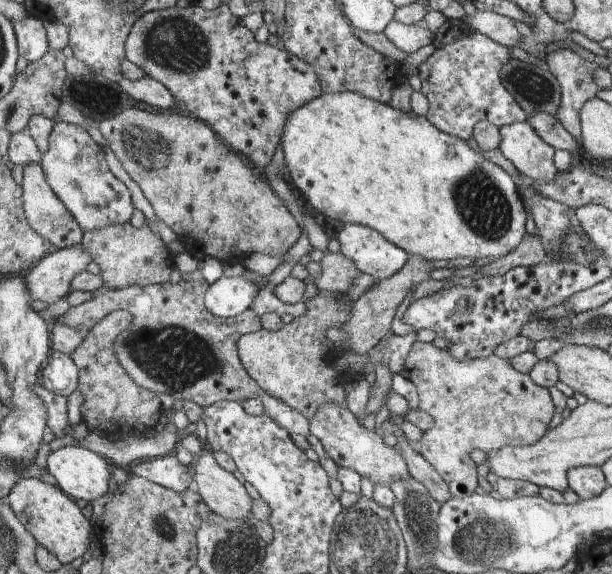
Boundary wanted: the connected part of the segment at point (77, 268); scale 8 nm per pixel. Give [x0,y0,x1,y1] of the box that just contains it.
[24,244,91,307]

